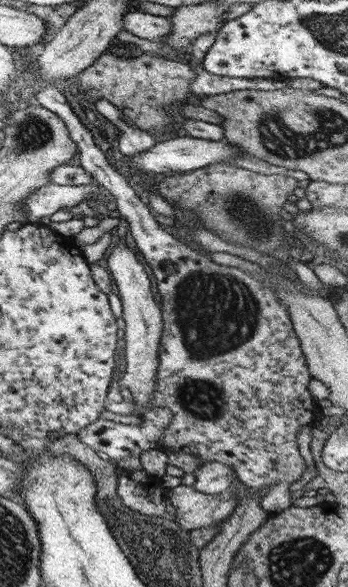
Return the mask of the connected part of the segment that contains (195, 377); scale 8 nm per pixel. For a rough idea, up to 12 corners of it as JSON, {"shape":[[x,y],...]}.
{"shape":[[52,84],[156,278],[157,446],[290,507],[313,424],[285,304],[162,231]]}

